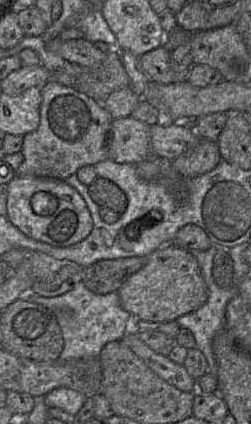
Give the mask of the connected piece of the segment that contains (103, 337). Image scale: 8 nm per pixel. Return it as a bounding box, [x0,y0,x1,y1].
[28,282,136,361]

